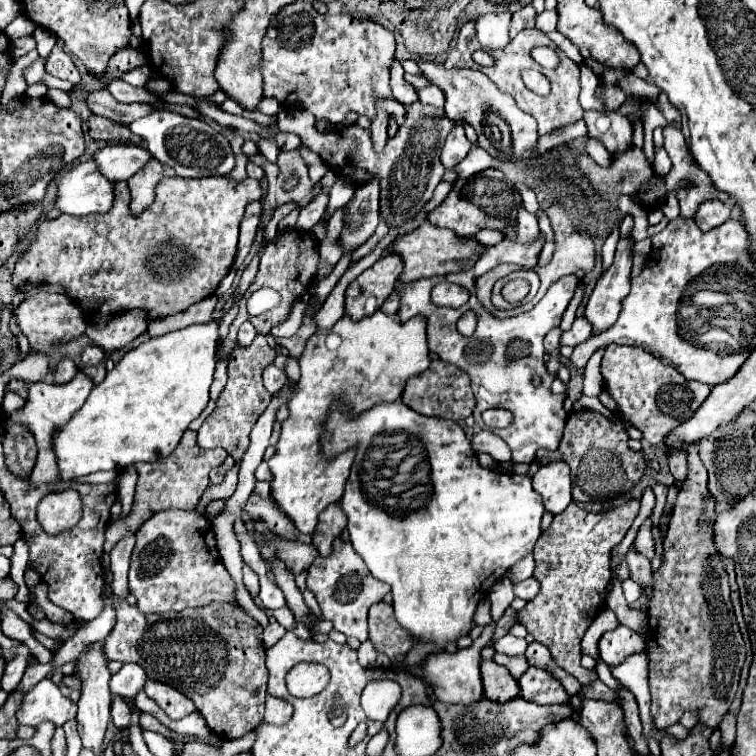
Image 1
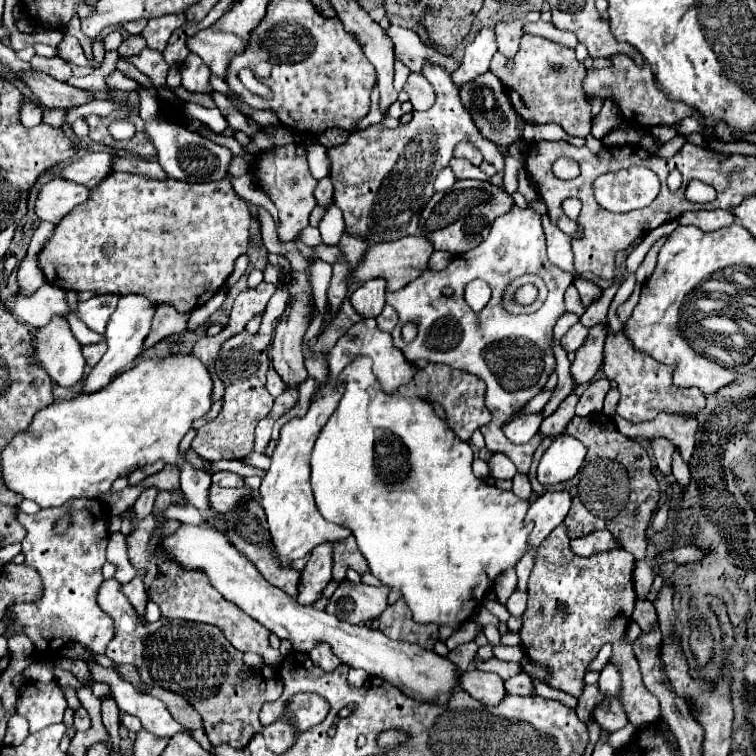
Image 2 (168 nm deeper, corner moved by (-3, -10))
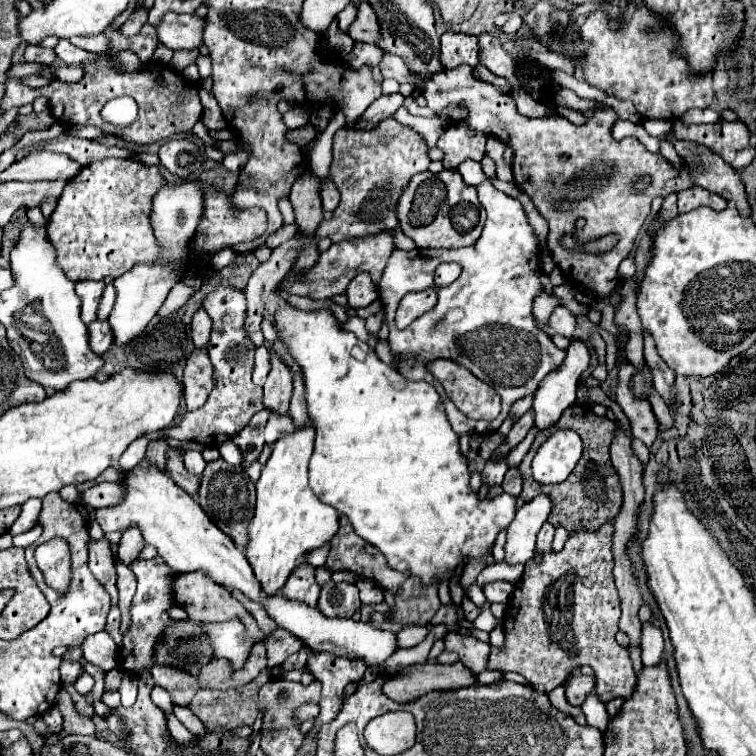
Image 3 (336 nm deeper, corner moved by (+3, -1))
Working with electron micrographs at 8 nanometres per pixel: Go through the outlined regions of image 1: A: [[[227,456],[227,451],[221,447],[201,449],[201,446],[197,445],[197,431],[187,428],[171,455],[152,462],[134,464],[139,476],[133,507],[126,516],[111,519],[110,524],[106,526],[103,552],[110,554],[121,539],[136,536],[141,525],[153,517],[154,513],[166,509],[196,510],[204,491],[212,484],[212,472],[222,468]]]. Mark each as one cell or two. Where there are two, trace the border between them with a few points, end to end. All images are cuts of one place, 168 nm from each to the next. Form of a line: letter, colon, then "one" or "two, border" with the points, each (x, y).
A: one

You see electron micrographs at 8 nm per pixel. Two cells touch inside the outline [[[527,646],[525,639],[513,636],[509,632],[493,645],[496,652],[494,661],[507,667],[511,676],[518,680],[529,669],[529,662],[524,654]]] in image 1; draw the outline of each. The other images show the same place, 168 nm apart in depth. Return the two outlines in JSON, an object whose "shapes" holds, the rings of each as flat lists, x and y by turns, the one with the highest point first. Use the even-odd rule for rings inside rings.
{"shapes":[[[509,632,507,635,504,635,504,637,501,637,501,639,493,645,493,648,495,648,496,653,516,656,524,654,527,646,528,643,525,639,513,636,512,633]],[[496,653,494,661,507,667,511,676,516,680,520,679,520,677,525,674,525,671,529,669,529,662,527,661,525,654,510,656,507,654]]]}

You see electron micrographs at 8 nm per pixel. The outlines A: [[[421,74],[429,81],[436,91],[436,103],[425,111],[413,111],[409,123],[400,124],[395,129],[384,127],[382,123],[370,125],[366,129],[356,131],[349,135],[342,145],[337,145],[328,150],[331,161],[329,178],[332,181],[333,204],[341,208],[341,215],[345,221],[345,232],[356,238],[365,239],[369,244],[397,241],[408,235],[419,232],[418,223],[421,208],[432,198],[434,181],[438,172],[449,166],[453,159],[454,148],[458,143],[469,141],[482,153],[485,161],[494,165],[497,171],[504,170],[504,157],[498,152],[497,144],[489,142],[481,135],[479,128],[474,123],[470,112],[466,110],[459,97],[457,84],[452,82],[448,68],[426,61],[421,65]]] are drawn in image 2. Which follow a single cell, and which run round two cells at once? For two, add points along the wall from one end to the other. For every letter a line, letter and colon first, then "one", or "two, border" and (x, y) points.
A: one

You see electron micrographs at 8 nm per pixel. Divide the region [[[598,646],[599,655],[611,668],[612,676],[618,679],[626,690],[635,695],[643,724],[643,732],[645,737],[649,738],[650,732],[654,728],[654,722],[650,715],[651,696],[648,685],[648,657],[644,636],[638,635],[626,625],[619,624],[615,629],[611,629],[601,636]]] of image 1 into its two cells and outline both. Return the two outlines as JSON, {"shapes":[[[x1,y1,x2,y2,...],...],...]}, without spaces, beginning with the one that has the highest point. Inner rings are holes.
{"shapes":[[[620,624,603,634,598,646,600,657,609,668,620,664,633,653,646,650,644,636,638,635,626,625]],[[646,650,626,657,618,665,611,666,611,673,618,679,625,689,635,695,640,718,643,724,643,732,646,738,654,728,653,718,650,715,651,696,648,685,648,657]]]}

